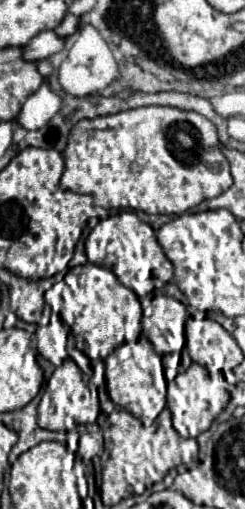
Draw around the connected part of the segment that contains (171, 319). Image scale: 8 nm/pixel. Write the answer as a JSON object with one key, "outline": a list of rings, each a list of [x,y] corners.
{"outline":[[[156,294],[152,298],[152,302],[150,302],[150,306],[144,310],[144,316],[142,316],[144,334],[148,336],[154,350],[161,356],[168,382],[174,380],[179,373],[187,370],[192,364],[188,351],[184,348],[186,319],[187,311],[185,306],[182,306],[176,298],[166,296],[166,294]]]}

